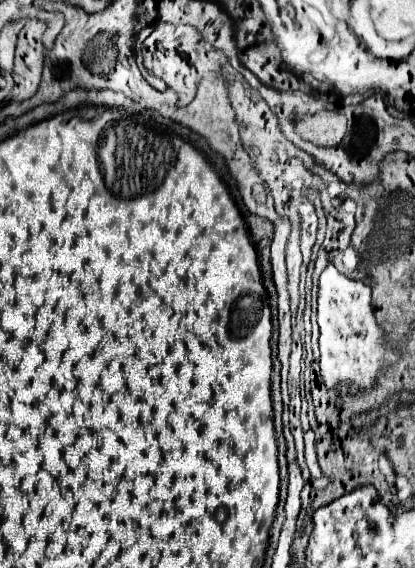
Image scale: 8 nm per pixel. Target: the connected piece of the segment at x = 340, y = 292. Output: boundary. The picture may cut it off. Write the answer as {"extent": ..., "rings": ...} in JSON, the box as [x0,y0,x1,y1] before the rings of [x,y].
{"extent":[318,264,398,390],"rings":[[[328,264],[318,280],[318,326],[320,326],[320,368],[326,388],[350,384],[354,390],[376,386],[376,376],[382,364],[394,364],[398,352],[384,346],[384,332],[376,324],[370,304],[370,288],[362,282],[346,278]]]}

